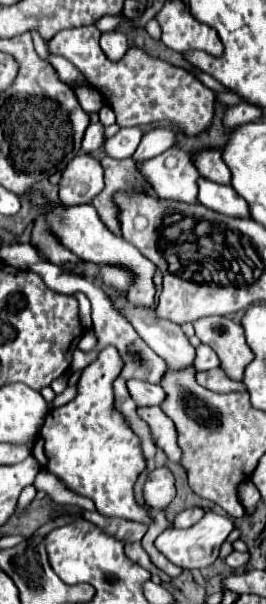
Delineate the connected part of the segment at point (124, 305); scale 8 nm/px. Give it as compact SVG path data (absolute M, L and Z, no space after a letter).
M102 288L114 304L122 310L122 314L130 320L134 330L140 334L140 338L160 356L166 360L170 370L186 370L194 366L196 348L188 342L184 332L178 324L172 324L168 320L156 318L154 308L134 308L126 302L126 296L118 296L110 288Z

